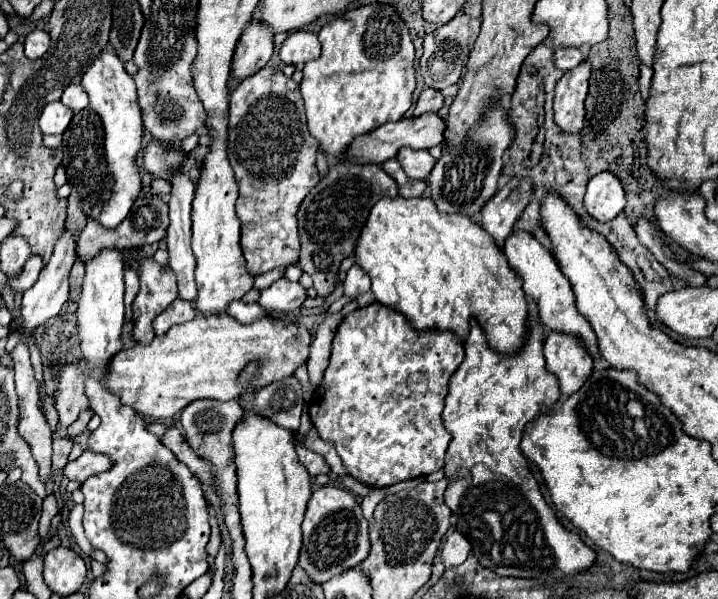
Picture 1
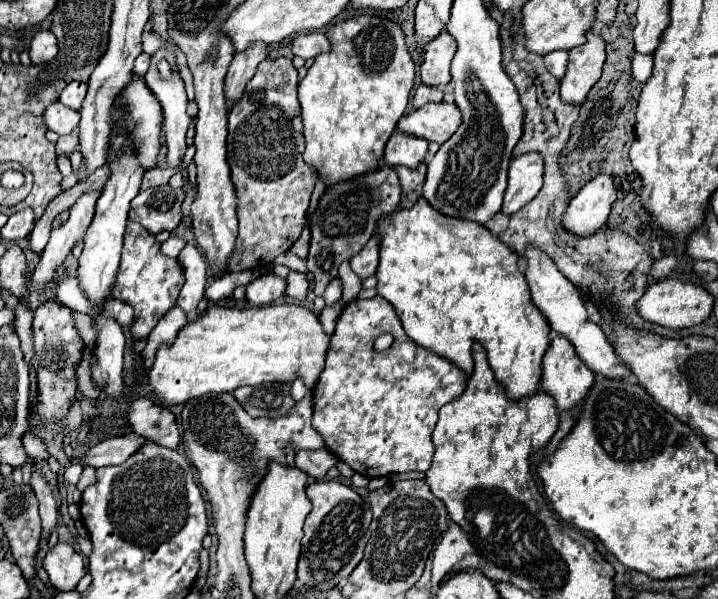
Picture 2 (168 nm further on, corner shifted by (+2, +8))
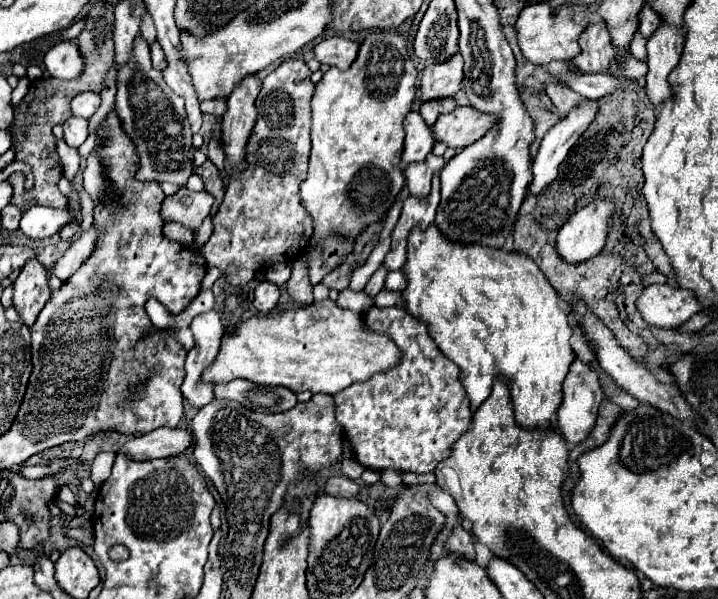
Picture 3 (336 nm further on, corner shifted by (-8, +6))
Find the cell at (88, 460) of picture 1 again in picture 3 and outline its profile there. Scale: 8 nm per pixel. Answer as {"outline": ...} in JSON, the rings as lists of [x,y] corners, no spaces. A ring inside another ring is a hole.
{"outline":[[[154,429],[150,433],[132,437],[122,445],[122,453],[132,457],[134,461],[144,459],[158,459],[158,457],[172,457],[180,455],[188,445],[192,443],[192,437],[184,429]]]}

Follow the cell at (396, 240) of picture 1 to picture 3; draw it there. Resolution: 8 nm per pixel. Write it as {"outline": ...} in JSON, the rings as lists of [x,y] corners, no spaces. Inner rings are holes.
{"outline":[[[432,223],[428,225],[426,229],[422,229],[420,225],[416,225],[410,235],[408,235],[408,257],[406,257],[406,263],[402,267],[402,273],[406,277],[406,287],[402,289],[402,299],[404,299],[404,307],[414,315],[418,317],[420,321],[426,323],[428,327],[428,333],[430,337],[434,339],[434,343],[438,345],[438,349],[448,357],[452,359],[458,367],[460,367],[460,377],[462,377],[462,383],[468,391],[468,397],[470,397],[470,405],[472,405],[472,411],[476,411],[476,407],[490,395],[490,389],[492,389],[492,381],[498,373],[506,375],[512,383],[510,383],[510,399],[512,399],[512,407],[514,407],[514,415],[516,415],[516,421],[518,425],[524,425],[524,427],[548,427],[554,419],[554,413],[560,405],[560,393],[562,393],[562,381],[568,373],[568,367],[574,359],[574,351],[570,347],[570,335],[572,335],[572,329],[568,325],[568,313],[560,307],[560,299],[558,299],[558,293],[552,289],[552,285],[548,285],[548,279],[540,273],[538,265],[524,253],[518,253],[518,251],[504,251],[504,249],[494,249],[494,247],[484,247],[480,243],[474,243],[474,245],[466,245],[466,243],[460,243],[460,241],[452,241],[448,237],[444,237],[444,233],[440,233],[440,229]]]}

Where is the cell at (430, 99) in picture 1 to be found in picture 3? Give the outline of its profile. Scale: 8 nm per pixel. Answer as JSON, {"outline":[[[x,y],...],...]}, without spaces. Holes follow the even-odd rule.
{"outline":[[[444,97],[444,99],[434,99],[434,101],[424,101],[420,107],[420,115],[424,117],[424,121],[428,125],[434,125],[436,117],[440,113],[450,113],[456,109],[456,103],[452,97]]]}

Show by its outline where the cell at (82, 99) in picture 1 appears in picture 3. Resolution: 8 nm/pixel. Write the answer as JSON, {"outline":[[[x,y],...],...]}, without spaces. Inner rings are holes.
{"outline":[[[84,91],[84,93],[78,93],[74,99],[72,99],[72,113],[76,117],[84,117],[84,119],[90,119],[94,115],[94,111],[98,109],[100,105],[100,95],[94,93],[94,91]]]}

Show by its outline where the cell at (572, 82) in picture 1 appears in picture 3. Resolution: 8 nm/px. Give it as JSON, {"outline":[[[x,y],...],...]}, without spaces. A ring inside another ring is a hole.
{"outline":[[[604,23],[590,25],[582,35],[580,35],[580,47],[582,53],[572,59],[580,73],[608,73],[610,61],[616,55],[612,47],[610,33]]]}

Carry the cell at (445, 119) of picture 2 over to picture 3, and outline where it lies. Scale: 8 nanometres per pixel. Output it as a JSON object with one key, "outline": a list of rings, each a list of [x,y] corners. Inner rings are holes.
{"outline":[[[456,107],[452,113],[436,119],[432,133],[436,141],[442,141],[452,149],[464,149],[478,141],[492,125],[494,117],[488,117],[472,107]]]}

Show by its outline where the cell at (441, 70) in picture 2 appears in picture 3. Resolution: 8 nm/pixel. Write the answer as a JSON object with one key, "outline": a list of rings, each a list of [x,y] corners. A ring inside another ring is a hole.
{"outline":[[[460,53],[452,55],[444,63],[426,65],[420,79],[422,101],[452,97],[460,89],[462,83],[462,57]]]}

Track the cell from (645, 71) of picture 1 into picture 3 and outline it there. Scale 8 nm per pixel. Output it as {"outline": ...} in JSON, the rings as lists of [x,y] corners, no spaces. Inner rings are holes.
{"outline":[[[628,53],[628,57],[622,57],[618,63],[616,61],[612,61],[612,65],[610,65],[610,73],[620,73],[620,75],[624,75],[624,77],[628,77],[628,79],[640,79],[640,77],[644,77],[646,73],[648,73],[648,65],[644,63],[644,61],[638,61],[638,59],[634,59],[630,53]]]}

